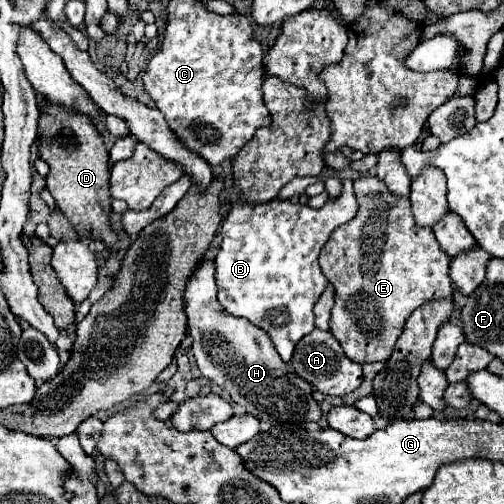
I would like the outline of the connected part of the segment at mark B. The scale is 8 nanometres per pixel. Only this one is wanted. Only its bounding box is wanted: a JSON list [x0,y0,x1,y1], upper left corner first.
[215,179,357,363]

